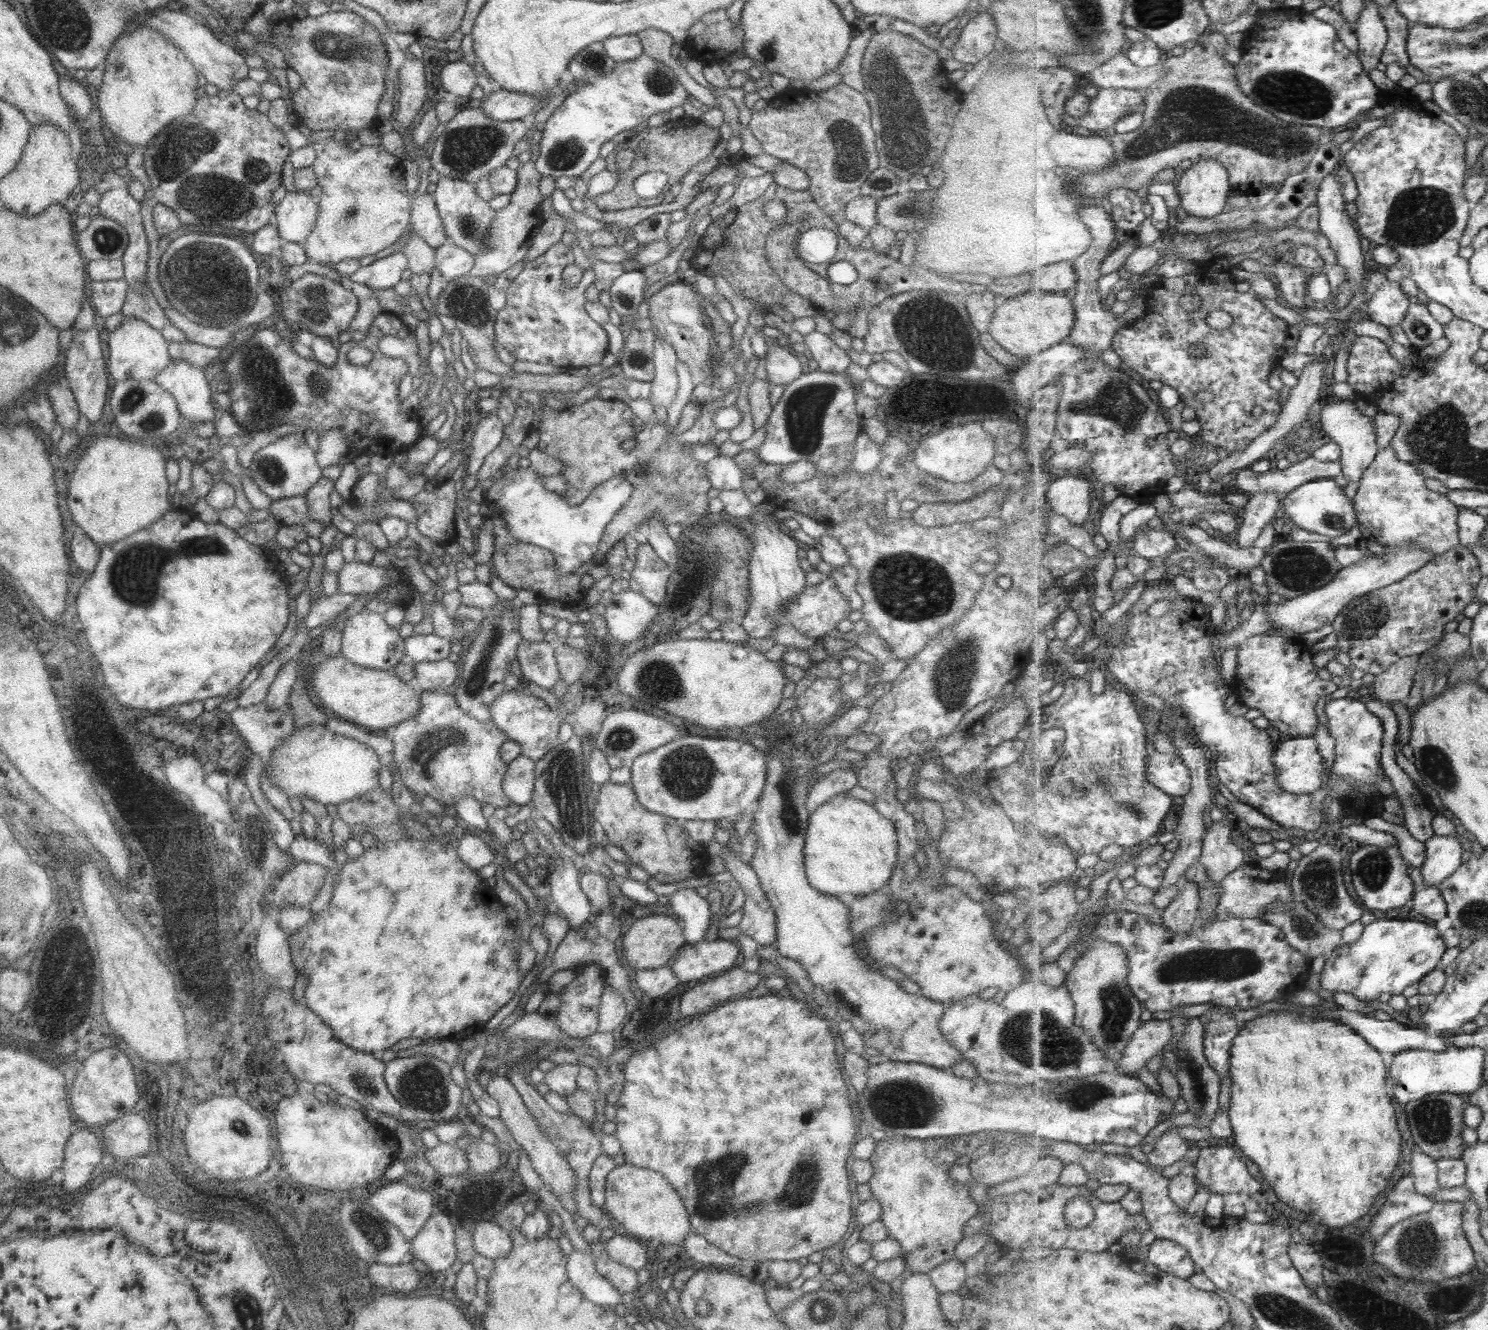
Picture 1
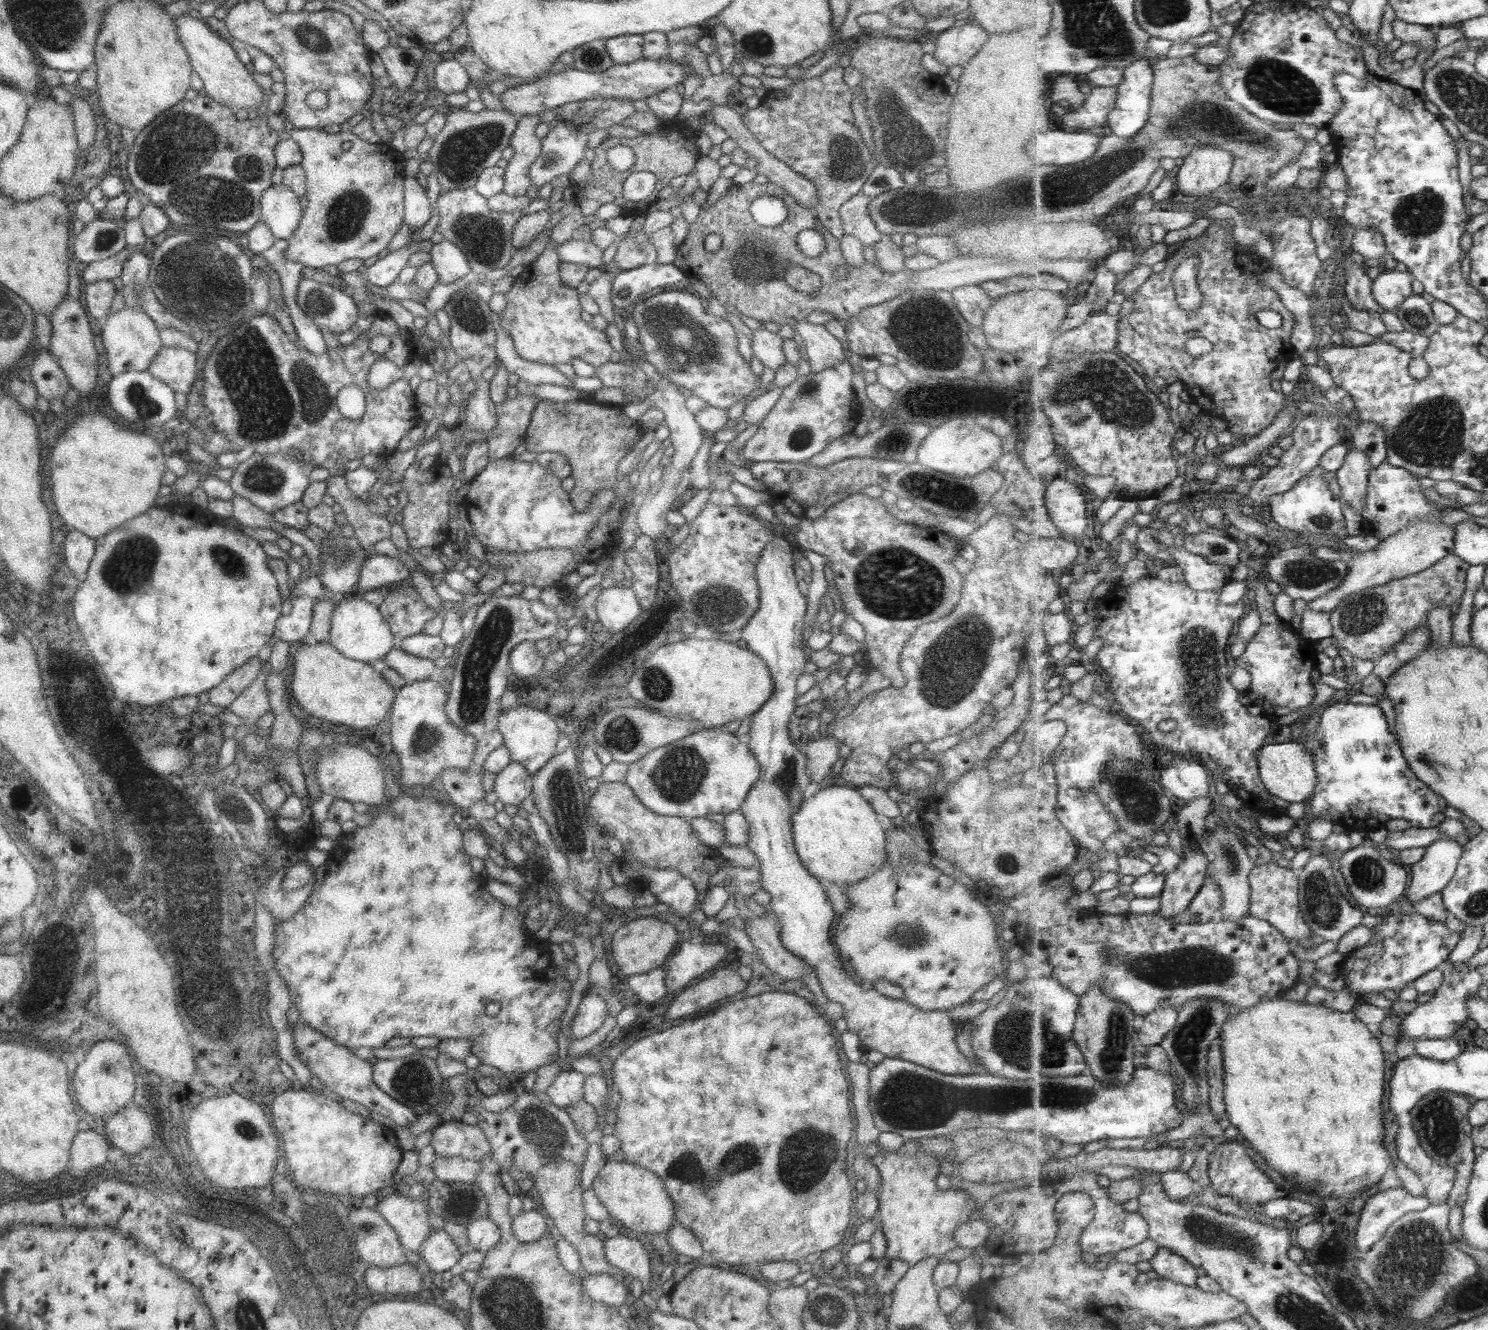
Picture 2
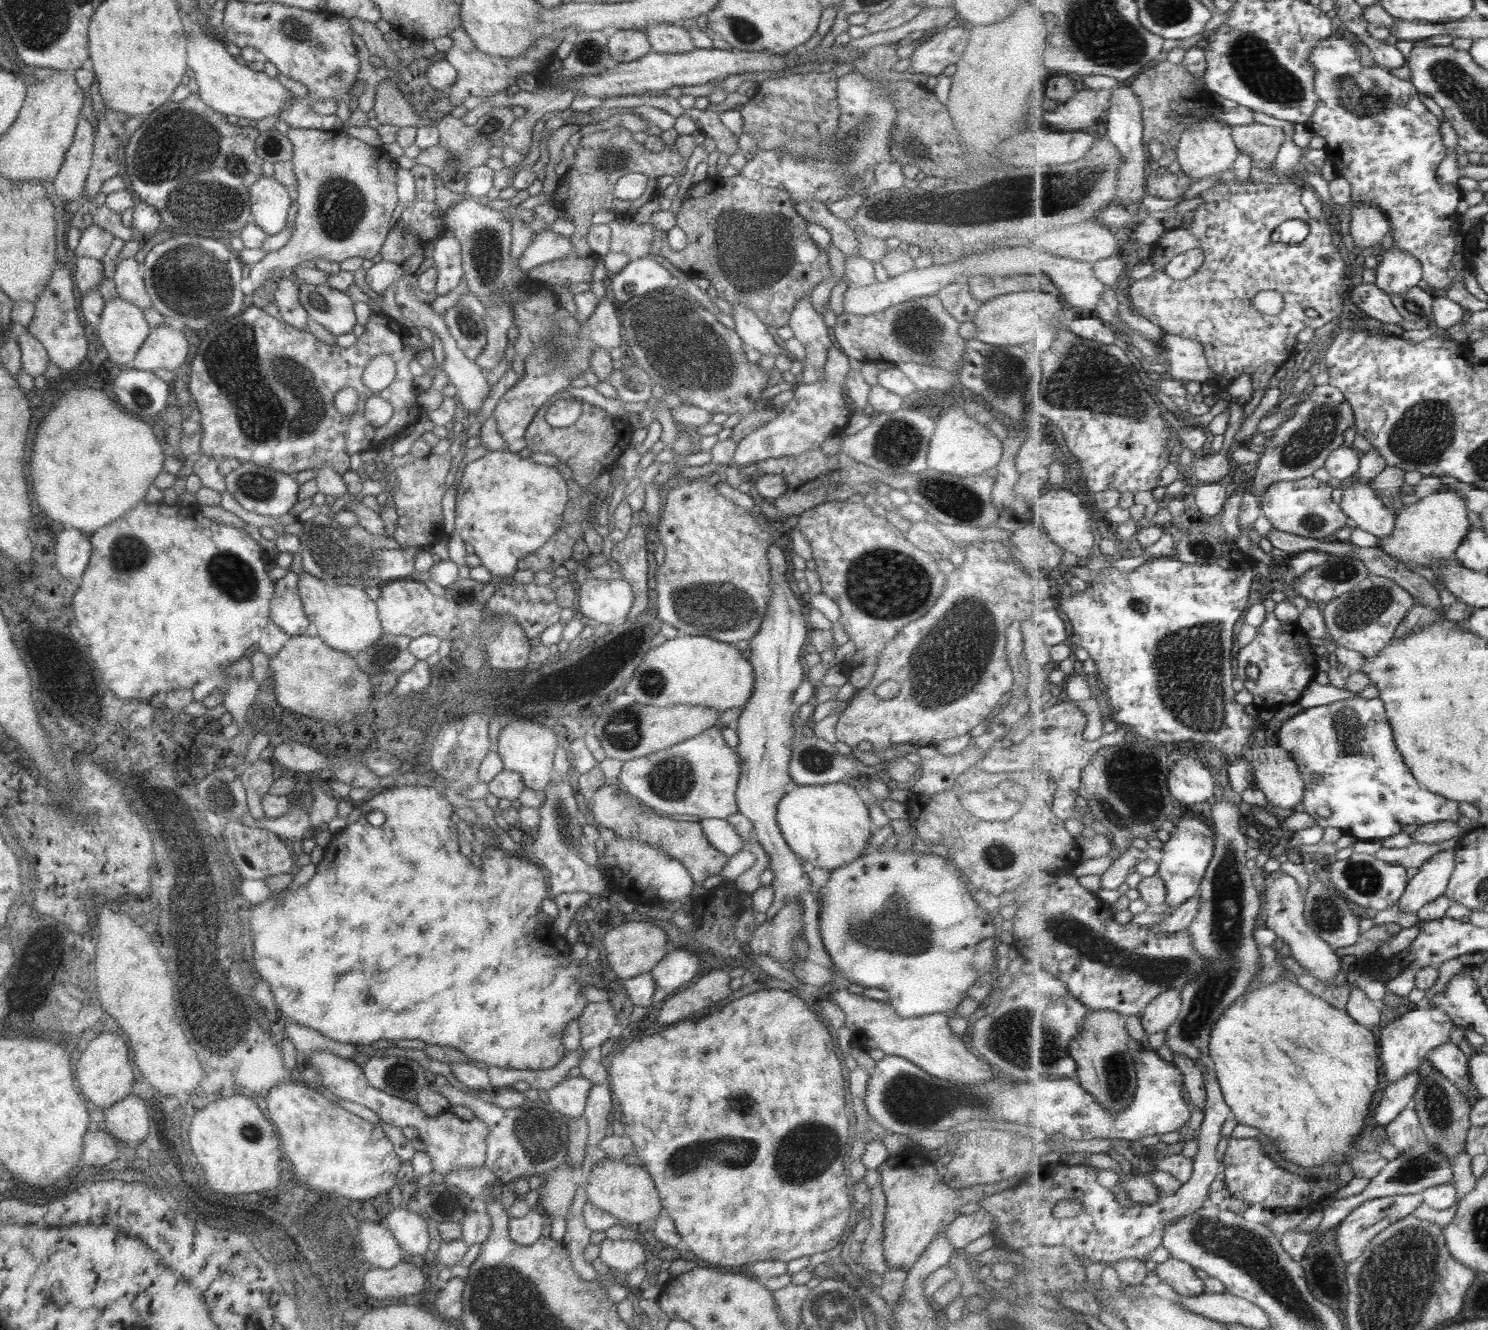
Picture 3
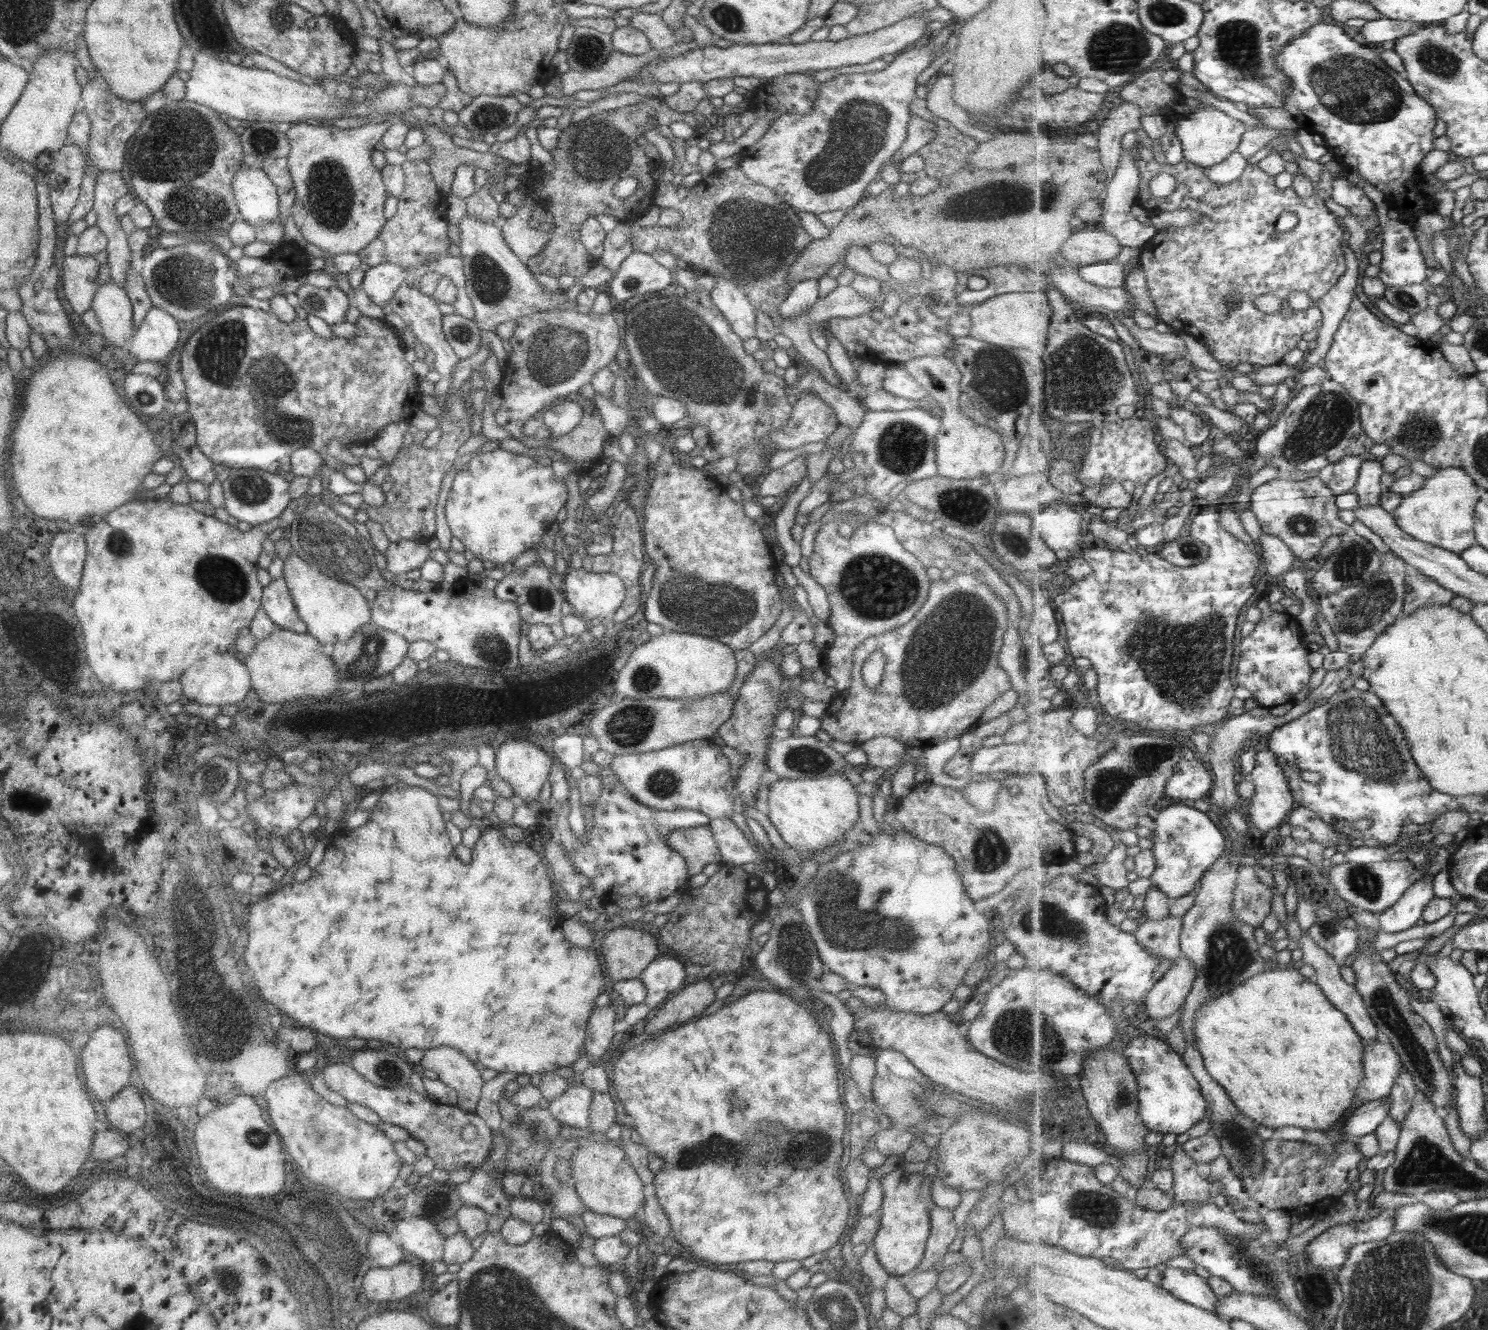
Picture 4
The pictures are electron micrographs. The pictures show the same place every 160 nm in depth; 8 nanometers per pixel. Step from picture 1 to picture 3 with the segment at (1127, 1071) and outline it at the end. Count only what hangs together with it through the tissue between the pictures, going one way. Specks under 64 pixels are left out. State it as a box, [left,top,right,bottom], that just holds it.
[1141,989,1182,1037]

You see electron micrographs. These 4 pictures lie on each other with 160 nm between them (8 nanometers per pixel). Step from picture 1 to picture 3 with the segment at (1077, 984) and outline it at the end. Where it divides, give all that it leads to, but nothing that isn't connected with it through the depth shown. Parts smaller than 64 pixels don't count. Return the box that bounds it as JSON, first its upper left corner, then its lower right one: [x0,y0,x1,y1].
[1069,1010,1138,1114]

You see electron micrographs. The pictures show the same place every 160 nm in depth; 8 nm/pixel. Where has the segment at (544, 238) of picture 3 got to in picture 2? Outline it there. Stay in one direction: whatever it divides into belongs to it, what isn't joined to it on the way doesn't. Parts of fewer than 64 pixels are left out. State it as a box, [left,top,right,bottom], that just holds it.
[555,238,603,268]

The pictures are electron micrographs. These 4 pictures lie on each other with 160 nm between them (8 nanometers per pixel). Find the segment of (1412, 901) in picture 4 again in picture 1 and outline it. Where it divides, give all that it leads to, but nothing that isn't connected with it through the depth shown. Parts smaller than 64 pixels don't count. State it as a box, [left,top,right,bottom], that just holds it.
[1420,835,1463,886]

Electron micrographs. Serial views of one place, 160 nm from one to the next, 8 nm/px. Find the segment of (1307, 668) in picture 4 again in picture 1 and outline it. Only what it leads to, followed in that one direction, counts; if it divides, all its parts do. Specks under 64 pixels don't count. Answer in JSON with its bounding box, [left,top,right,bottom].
[1232,632,1340,738]

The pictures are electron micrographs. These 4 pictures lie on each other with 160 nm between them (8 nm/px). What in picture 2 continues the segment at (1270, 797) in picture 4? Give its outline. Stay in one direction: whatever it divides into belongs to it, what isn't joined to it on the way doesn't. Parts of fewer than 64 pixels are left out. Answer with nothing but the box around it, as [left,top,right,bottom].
[1258,742,1319,802]

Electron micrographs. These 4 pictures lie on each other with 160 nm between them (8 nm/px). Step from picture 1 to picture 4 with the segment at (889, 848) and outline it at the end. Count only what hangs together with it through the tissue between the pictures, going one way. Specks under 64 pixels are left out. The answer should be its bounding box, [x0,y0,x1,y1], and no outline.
[767,773,858,852]

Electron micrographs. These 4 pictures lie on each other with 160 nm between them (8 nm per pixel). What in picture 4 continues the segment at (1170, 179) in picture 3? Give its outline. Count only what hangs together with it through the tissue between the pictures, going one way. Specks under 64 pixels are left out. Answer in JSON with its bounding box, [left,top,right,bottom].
[1137,159,1348,368]

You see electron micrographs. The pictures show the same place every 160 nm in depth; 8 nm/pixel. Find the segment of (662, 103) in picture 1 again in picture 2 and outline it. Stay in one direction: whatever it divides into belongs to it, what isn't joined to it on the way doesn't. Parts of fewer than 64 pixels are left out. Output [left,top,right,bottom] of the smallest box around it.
[528,98,636,187]

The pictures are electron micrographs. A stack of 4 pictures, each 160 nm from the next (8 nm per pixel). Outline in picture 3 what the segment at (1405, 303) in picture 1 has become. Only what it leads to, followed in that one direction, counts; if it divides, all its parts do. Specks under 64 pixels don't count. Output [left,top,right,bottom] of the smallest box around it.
[1374,246,1424,296]

